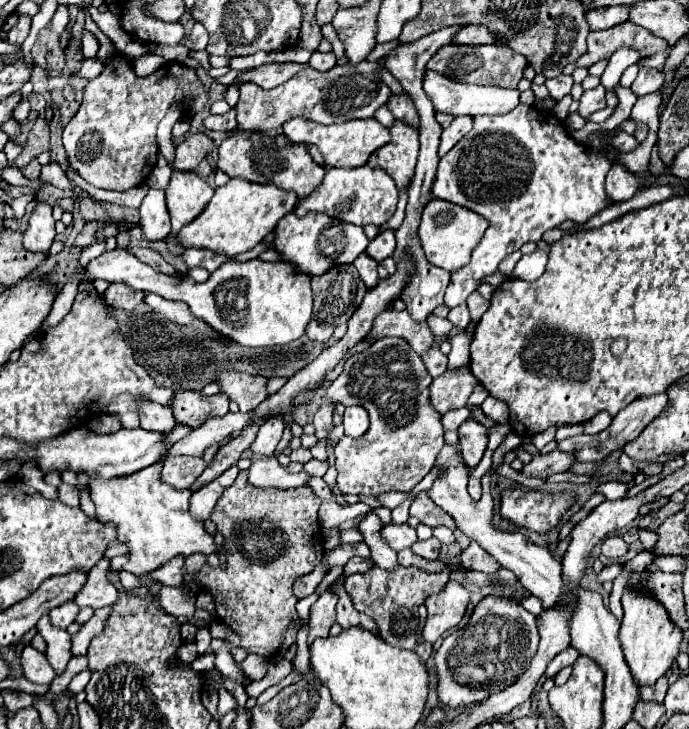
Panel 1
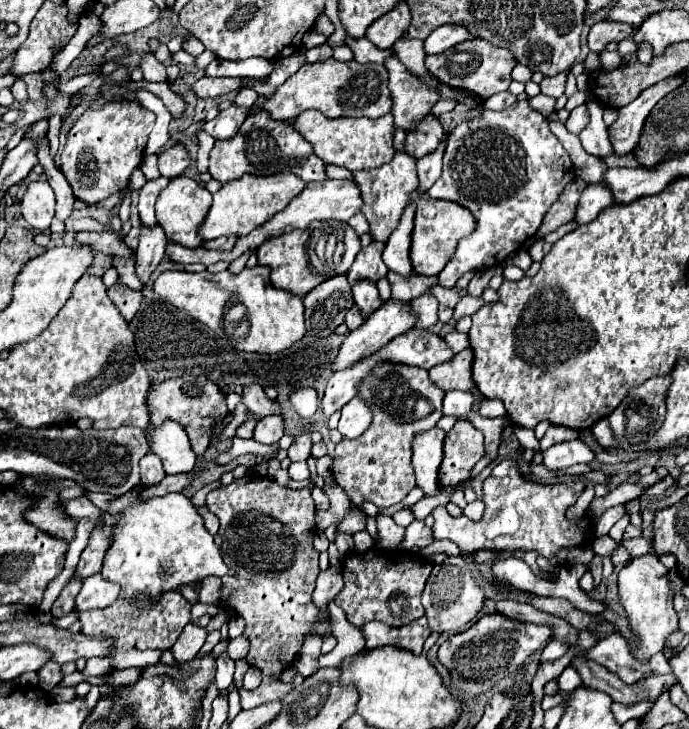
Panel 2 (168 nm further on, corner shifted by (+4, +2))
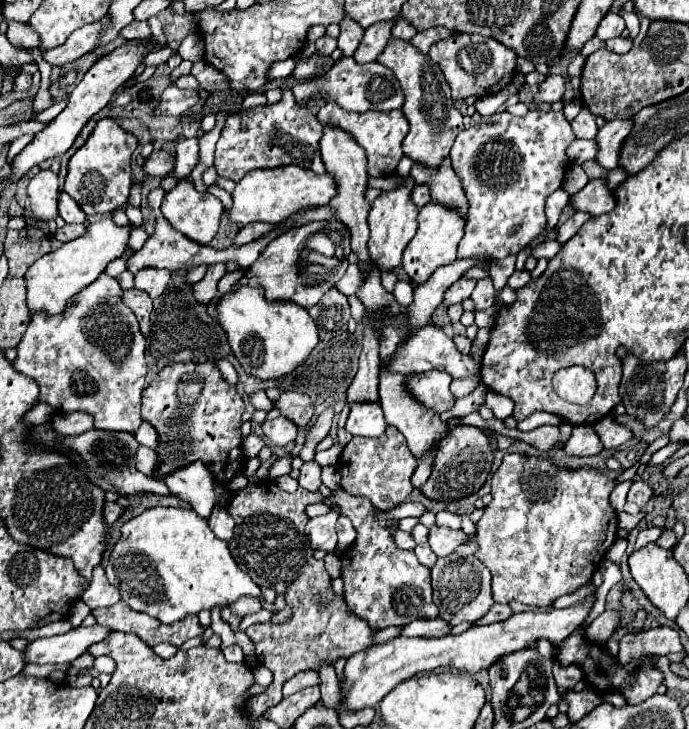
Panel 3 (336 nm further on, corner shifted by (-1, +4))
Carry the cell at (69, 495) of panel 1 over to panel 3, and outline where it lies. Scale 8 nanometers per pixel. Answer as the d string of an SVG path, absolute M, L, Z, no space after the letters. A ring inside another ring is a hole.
M105 502L103 506L103 520L105 524L113 524L113 520L117 520L117 516L121 514L121 506L115 502Z

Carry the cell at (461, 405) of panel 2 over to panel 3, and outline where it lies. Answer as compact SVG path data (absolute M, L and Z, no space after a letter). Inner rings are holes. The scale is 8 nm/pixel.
M453 380L451 392L455 398L465 398L475 390L477 384L479 384L479 380Z

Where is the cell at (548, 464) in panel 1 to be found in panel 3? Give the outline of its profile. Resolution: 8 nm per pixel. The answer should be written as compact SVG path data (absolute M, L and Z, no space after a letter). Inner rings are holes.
M575 426L571 438L565 444L565 454L569 456L595 456L603 450L601 440L597 438L593 428L585 428L585 426Z

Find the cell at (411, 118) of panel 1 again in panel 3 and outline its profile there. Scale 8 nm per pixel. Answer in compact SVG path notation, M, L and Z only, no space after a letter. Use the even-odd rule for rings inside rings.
M443 158L437 168L413 164L411 176L417 184L429 184L433 188L433 200L441 204L449 204L451 208L459 208L465 218L465 194L461 192L461 180L451 168L451 158Z

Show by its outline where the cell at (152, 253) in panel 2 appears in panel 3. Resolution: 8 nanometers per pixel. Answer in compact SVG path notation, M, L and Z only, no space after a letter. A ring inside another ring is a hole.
M141 268L135 274L135 286L143 292L147 292L151 298L157 298L163 294L167 282L169 282L171 272L163 270L163 268Z

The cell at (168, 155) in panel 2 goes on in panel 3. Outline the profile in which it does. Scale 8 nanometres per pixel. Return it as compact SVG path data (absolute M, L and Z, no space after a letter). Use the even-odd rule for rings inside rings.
M157 150L153 152L147 160L145 160L145 166L143 170L149 174L149 176L167 176L171 170L175 168L175 156L165 152L165 150Z

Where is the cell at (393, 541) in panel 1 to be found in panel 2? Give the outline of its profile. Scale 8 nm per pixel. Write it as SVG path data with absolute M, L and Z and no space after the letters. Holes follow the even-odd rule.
M414 520L408 528L406 528L406 540L400 544L404 550L410 550L414 546L418 548L426 548L434 542L432 538L432 528L426 528L424 520Z

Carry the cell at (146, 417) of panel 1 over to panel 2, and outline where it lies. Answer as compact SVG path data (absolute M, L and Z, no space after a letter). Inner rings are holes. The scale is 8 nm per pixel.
M174 420L164 422L160 428L154 428L150 424L146 430L154 438L152 452L162 458L166 474L188 474L194 470L196 454L190 448L186 432Z

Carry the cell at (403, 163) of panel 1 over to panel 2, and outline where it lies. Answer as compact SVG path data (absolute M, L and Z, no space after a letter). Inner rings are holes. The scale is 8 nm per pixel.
M396 152L396 156L392 158L392 162L376 168L376 170L368 170L368 172L354 172L356 182L362 190L362 198L364 198L364 206L362 206L362 214L366 216L368 224L370 224L370 236L372 242L388 242L392 230L396 230L404 208L412 202L410 194L412 190L418 186L418 176L416 176L416 160L410 158L406 152Z

